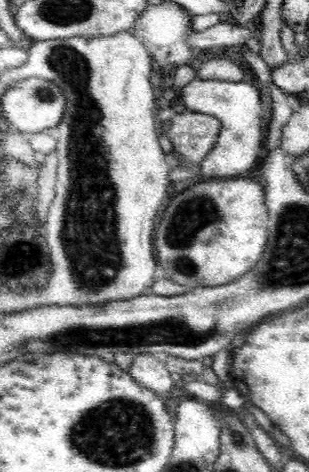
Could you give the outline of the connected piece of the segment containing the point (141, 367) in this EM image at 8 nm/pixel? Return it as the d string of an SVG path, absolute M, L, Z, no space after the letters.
M152 353L136 355L128 373L136 384L152 389L152 392L165 397L169 396L170 389L175 384L165 364L152 356Z

